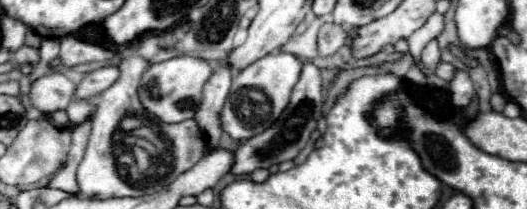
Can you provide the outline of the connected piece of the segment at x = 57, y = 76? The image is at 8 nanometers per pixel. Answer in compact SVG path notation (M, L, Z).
M61 71L47 73L39 77L31 91L29 91L29 101L35 109L43 113L51 113L57 109L65 109L75 93L75 83L65 77Z

